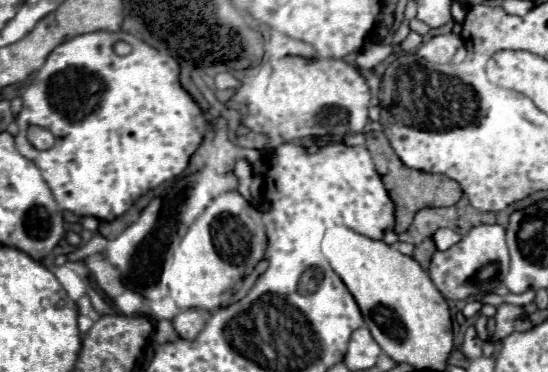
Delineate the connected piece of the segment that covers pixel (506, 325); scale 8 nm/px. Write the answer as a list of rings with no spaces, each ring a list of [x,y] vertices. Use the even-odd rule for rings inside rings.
[[[500,304],[496,308],[496,332],[492,336],[492,340],[500,340],[500,338],[506,338],[508,334],[514,332],[514,320],[518,316],[524,314],[524,308],[522,306],[514,306],[514,304]]]

